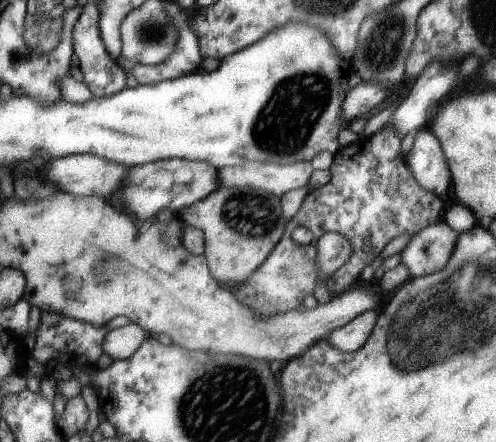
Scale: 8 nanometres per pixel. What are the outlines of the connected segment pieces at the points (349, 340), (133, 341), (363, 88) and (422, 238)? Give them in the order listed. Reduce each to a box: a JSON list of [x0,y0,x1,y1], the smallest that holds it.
[[327,308,378,353],[101,323,148,361],[343,80,386,122],[395,218,460,278]]

